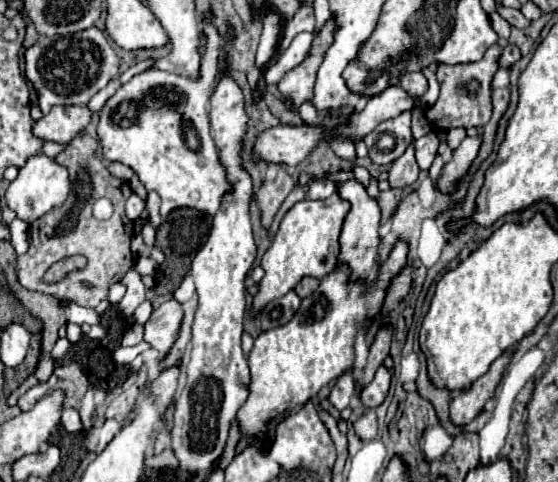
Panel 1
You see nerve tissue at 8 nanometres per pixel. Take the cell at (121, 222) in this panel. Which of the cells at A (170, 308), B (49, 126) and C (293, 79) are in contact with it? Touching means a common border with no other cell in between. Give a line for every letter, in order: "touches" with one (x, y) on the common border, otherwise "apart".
A: apart
B: touches (73, 137)
C: apart

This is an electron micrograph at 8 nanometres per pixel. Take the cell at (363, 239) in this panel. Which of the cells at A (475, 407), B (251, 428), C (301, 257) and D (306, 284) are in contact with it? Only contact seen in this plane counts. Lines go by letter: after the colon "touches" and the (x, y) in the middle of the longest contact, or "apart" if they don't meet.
A: apart
B: touches (350, 271)
C: touches (342, 224)
D: apart

